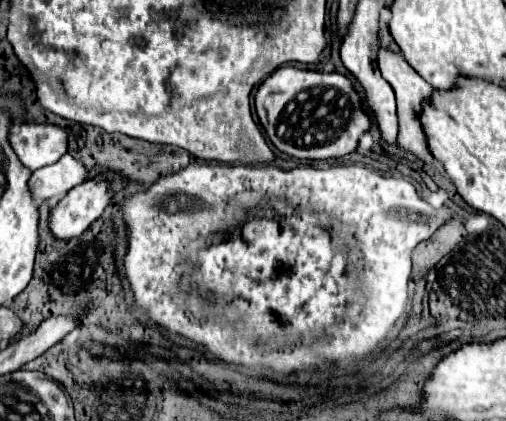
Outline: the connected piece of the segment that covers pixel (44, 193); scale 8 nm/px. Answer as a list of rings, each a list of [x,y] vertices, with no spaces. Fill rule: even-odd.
[[[68,153],[62,155],[58,163],[44,169],[36,169],[28,179],[28,189],[34,199],[34,205],[40,207],[40,203],[44,201],[62,199],[72,187],[86,179],[86,173],[88,171],[84,169],[84,165],[76,163],[76,159],[72,159]]]

